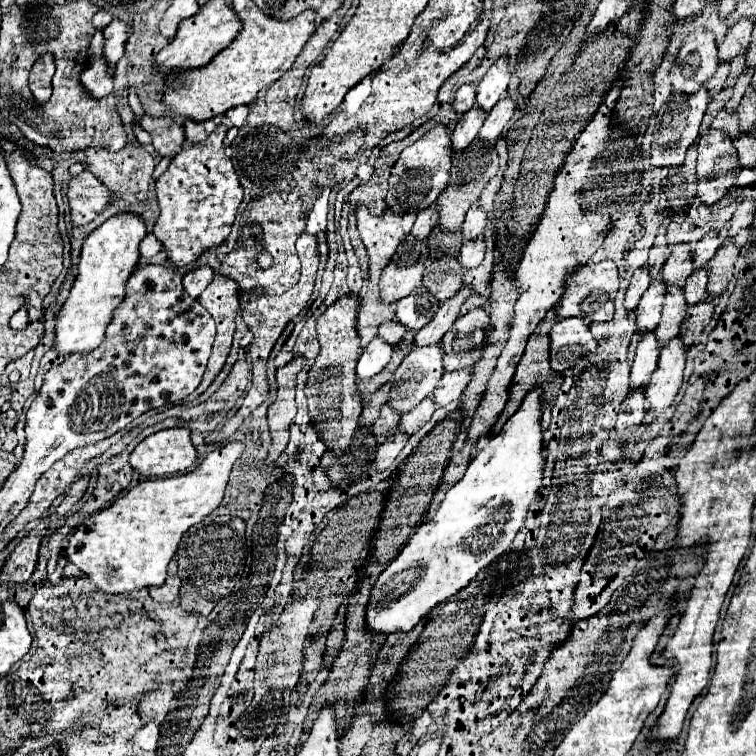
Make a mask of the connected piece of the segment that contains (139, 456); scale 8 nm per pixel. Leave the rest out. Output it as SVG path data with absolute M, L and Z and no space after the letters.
M167 428L147 436L131 452L131 466L145 478L187 472L197 460L187 428Z

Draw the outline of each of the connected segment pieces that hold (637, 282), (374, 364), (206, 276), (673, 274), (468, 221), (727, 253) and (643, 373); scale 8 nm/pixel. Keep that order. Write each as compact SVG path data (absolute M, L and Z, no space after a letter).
M645 268L635 270L635 274L633 274L631 282L629 282L627 294L625 294L625 308L627 310L635 310L637 308L645 288L649 288L649 282L651 282L651 278L649 278L649 272Z
M375 338L357 360L357 380L367 380L379 374L391 360L391 346L385 340Z
M199 266L183 276L183 288L187 290L189 296L197 298L209 286L211 280L213 280L213 270L209 266Z
M673 252L669 256L669 260L663 264L663 284L665 286L685 286L685 280L689 278L689 274L693 272L693 264L691 264L691 256L687 252Z
M479 206L469 208L467 218L465 218L463 226L461 226L463 238L465 238L465 240L473 240L473 238L477 238L479 234L483 234L483 230L485 230L485 218L487 218L487 216L485 216L485 212L483 212Z
M729 240L729 242L723 242L717 254L707 262L707 276L709 276L707 298L717 300L725 292L733 276L733 264L737 256L739 256L739 248L735 246L735 240Z
M649 334L637 346L635 362L633 362L631 374L629 374L629 388L631 390L643 388L645 382L651 380L651 374L657 368L657 356L659 356L659 344L657 344L655 336Z

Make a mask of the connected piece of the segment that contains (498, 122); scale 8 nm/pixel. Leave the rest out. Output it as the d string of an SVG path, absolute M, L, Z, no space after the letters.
M503 96L491 112L487 112L487 118L479 130L479 140L483 142L495 142L501 134L501 130L505 128L505 124L509 122L509 118L513 116L515 110L515 102L509 96Z

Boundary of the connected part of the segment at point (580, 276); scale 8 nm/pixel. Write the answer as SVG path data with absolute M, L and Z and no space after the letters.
M603 260L597 266L589 268L589 266L581 266L569 280L567 280L567 290L565 296L559 302L557 314L561 318L569 318L569 316L579 316L579 318L587 318L591 314L595 314L595 320L607 320L607 316L613 316L613 300L617 296L617 288L619 288L619 276L617 276L617 266L611 260Z

